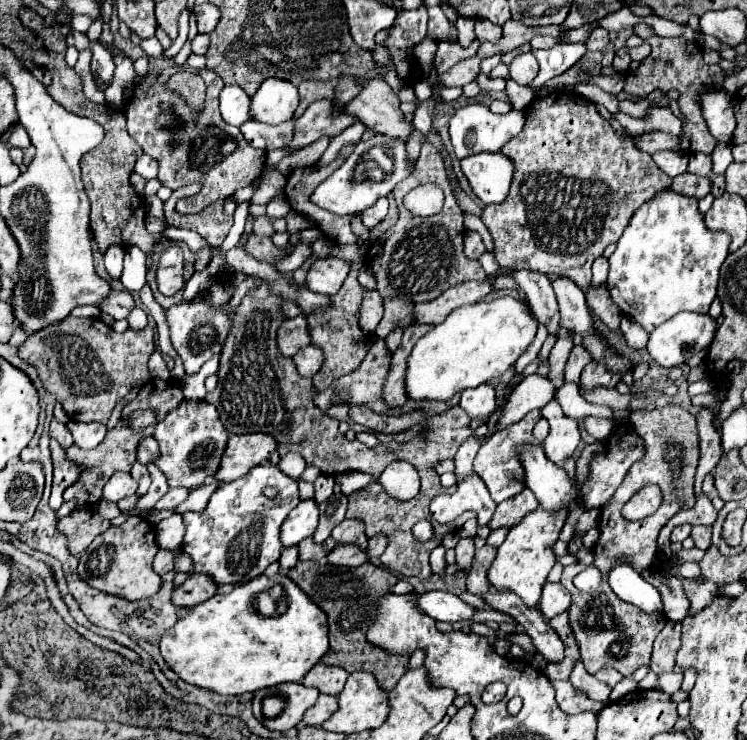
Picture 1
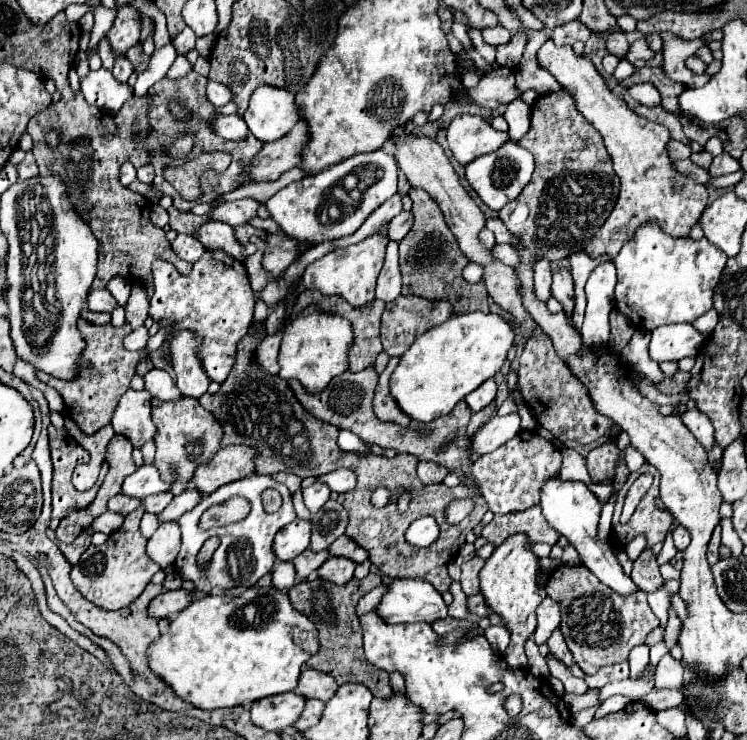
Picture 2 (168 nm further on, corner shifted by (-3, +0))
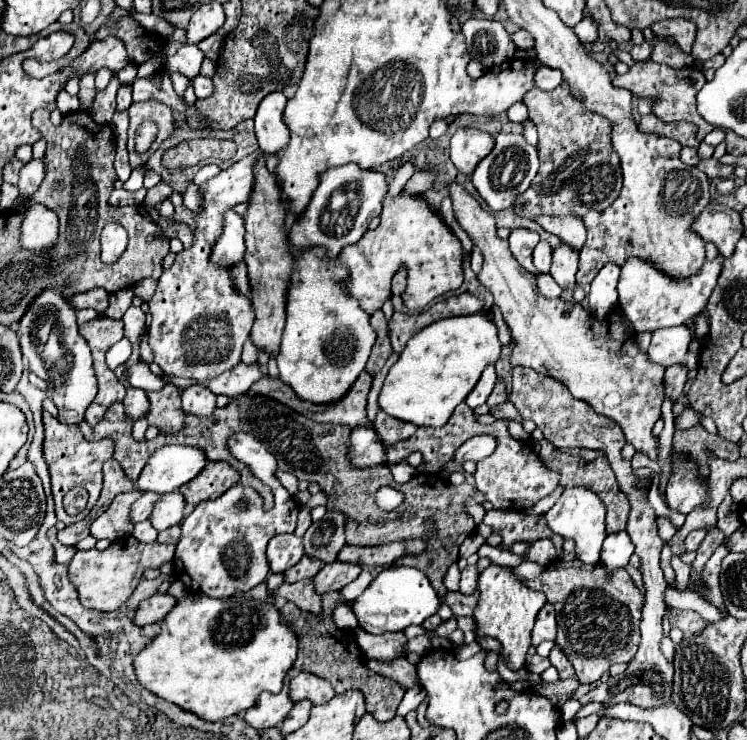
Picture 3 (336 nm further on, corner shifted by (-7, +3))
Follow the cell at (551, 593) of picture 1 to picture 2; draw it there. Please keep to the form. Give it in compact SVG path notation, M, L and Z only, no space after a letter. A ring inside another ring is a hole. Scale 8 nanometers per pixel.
M544 598L542 604L538 606L536 614L538 614L538 626L536 626L536 632L534 632L534 642L540 646L558 628L558 624L560 624L560 606L552 598Z

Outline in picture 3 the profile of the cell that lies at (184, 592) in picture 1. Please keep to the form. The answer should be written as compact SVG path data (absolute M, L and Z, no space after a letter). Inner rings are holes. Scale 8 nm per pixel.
M156 593L156 595L152 595L152 597L148 597L140 603L134 619L136 619L138 625L162 621L174 605L176 605L176 597L172 597L170 593Z

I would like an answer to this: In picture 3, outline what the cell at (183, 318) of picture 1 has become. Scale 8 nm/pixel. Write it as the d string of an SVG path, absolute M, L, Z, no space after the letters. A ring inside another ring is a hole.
M190 385L182 391L182 407L192 415L206 417L216 407L216 395L202 385Z

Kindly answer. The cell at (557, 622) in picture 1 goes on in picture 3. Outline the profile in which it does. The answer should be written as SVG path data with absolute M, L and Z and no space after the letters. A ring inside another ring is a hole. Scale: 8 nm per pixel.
M554 645L554 649L550 651L550 663L560 671L560 679L566 679L566 677L574 677L574 667L572 667L572 663L568 661L568 657L564 655L564 651L558 647L558 645Z

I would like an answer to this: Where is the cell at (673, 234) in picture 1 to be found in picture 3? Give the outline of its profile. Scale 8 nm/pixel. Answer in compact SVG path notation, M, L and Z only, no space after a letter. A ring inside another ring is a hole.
M718 253L712 261L706 259L704 265L698 269L698 273L694 273L690 277L674 279L674 275L660 271L660 267L656 267L656 263L652 263L650 259L630 257L622 265L622 273L620 273L620 281L618 281L620 307L638 333L656 331L660 327L682 325L706 309L708 299L722 273L722 263L724 263L724 255Z

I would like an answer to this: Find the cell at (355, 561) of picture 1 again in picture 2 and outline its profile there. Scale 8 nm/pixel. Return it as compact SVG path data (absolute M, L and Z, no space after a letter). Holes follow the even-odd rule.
M330 556L320 568L318 568L318 576L326 582L334 582L334 584L346 584L348 580L352 580L354 576L354 568L356 564L346 560L346 558L338 558L338 556Z

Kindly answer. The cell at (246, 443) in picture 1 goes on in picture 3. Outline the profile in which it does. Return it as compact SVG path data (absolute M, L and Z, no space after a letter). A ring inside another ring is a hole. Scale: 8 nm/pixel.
M208 461L206 467L190 481L180 487L186 503L198 505L204 499L220 497L226 489L240 481L240 473L232 469L226 461Z

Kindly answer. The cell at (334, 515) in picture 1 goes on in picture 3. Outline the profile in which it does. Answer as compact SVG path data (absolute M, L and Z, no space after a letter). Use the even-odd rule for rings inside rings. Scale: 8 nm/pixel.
M326 511L320 521L314 521L304 533L304 553L322 563L336 561L338 551L346 543L346 515L340 511Z

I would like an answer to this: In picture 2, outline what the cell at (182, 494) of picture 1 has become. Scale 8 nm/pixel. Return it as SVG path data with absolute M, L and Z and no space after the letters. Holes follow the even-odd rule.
M162 492L158 496L150 496L150 498L144 498L144 508L146 512L150 514L160 514L164 510L166 504L170 504L170 500L174 498L172 492Z

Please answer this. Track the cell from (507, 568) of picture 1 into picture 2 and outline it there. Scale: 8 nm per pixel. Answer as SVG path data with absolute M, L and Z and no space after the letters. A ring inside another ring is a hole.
M524 534L510 536L504 544L500 544L494 554L486 560L484 568L480 570L480 594L486 600L486 606L492 614L502 618L502 624L510 632L510 644L502 654L510 668L526 668L528 660L524 654L524 644L532 636L536 626L536 608L542 602L536 574L538 574L538 558L530 552L530 544Z

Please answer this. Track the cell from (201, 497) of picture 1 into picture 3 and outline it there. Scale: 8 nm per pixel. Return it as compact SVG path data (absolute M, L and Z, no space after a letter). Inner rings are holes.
M174 491L170 495L162 495L162 499L154 505L154 511L150 515L154 529L164 531L170 525L180 523L184 517L184 507L186 507L186 499L180 491Z

